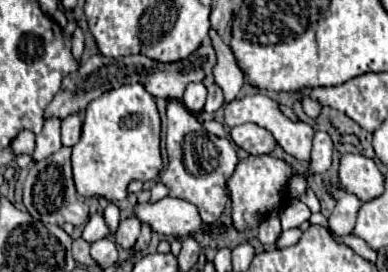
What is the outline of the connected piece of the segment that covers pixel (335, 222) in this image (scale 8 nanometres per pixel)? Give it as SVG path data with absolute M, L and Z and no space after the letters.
M329 181L325 183L325 189L336 199L336 207L328 217L330 231L334 235L350 235L356 225L356 213L360 209L360 201L354 197L354 194L334 187Z

